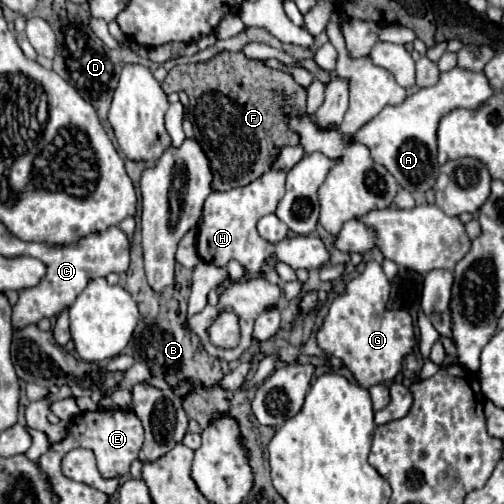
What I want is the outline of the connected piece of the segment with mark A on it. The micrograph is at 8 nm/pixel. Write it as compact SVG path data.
M456 66L440 74L440 80L434 86L420 88L398 106L386 106L374 120L370 120L354 134L354 140L366 144L372 152L372 158L386 166L386 170L404 190L422 194L434 186L438 176L436 128L440 118L456 108L478 108L492 94L494 88L488 84L484 72L464 72L464 68Z

